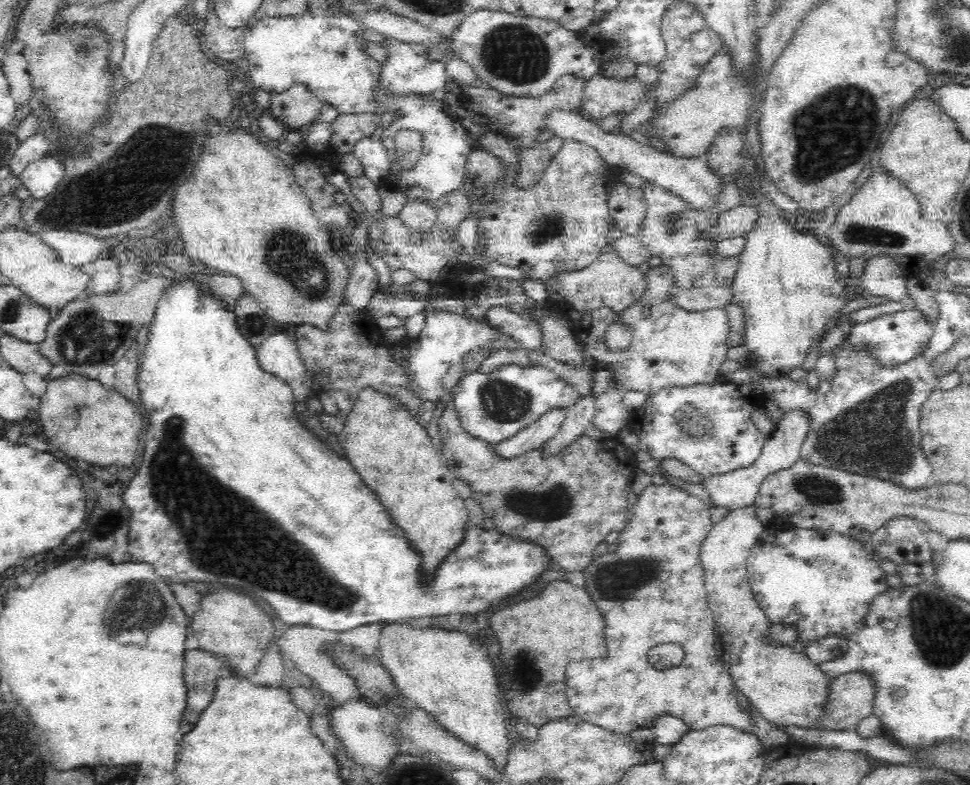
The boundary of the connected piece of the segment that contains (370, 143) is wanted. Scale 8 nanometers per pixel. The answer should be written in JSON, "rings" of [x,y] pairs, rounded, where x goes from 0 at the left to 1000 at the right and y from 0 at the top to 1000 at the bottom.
{"rings":[[[388,164],[384,173],[371,177],[365,186],[364,196],[374,211],[375,224],[389,236],[393,234],[403,211],[399,189],[393,177],[393,166]]]}

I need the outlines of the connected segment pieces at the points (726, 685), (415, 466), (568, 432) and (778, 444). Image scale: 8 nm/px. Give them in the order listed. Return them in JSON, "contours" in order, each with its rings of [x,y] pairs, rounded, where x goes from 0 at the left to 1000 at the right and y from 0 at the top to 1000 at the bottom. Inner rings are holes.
{"contours":[[[[687,615],[682,619],[669,618],[663,622],[658,629],[658,636],[655,642],[649,645],[644,660],[643,673],[638,678],[636,692],[637,699],[631,706],[623,704],[615,712],[609,713],[608,718],[601,726],[602,727],[602,744],[604,752],[610,762],[610,767],[614,769],[616,780],[623,787],[623,815],[625,819],[625,833],[623,838],[612,838],[612,841],[604,841],[604,843],[586,843],[584,848],[584,869],[582,869],[582,885],[585,889],[586,899],[590,903],[591,911],[598,913],[598,917],[608,920],[608,922],[623,929],[629,935],[643,935],[648,936],[654,930],[660,927],[672,927],[676,915],[693,911],[701,917],[704,917],[711,930],[728,930],[730,925],[751,924],[760,927],[764,931],[778,932],[778,925],[773,916],[773,911],[767,906],[763,897],[761,897],[761,887],[757,882],[757,870],[749,851],[741,842],[738,833],[738,827],[735,824],[737,819],[736,808],[736,791],[735,782],[730,772],[730,758],[727,750],[727,739],[725,738],[725,724],[723,713],[721,712],[721,703],[724,689],[729,684],[732,674],[735,671],[732,664],[731,646],[719,631],[713,631],[707,624],[700,623],[696,618]],[[686,818],[697,818],[701,820],[706,831],[706,837],[702,847],[689,855],[675,855],[671,854],[671,846],[668,842],[668,828],[685,820]]],[[[382,494],[371,497],[366,520],[355,532],[355,545],[348,557],[358,587],[373,614],[381,622],[381,627],[390,634],[394,647],[400,652],[404,668],[416,678],[425,704],[432,711],[433,740],[436,744],[443,741],[454,718],[462,711],[464,703],[474,696],[480,680],[482,651],[478,636],[466,618],[471,606],[456,592],[454,577],[443,563],[439,546],[428,536],[420,520]]],[[[606,501],[601,506],[598,504],[597,511],[586,520],[584,532],[577,543],[575,553],[560,567],[561,577],[573,578],[575,573],[592,563],[598,554],[609,552],[614,510],[615,506],[612,502]]],[[[816,520],[806,530],[802,543],[792,553],[784,581],[773,594],[760,596],[746,604],[725,608],[723,615],[731,627],[735,645],[748,646],[752,650],[776,645],[784,615],[793,604],[811,599],[824,585],[825,569],[835,545],[837,545],[837,526],[829,520]]]]}

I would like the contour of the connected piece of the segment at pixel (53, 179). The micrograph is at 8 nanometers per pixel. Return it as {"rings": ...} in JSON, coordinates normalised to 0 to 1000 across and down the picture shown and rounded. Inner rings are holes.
{"rings":[[[55,192],[45,201],[29,208],[21,228],[26,239],[30,242],[32,252],[42,254],[49,251],[58,242],[66,220],[67,209]]]}

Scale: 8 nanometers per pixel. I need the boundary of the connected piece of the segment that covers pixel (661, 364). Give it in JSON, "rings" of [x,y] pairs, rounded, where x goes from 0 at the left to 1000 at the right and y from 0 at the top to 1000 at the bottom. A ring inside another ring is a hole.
{"rings":[[[686,338],[670,341],[666,346],[669,367],[665,380],[656,385],[641,399],[641,410],[654,424],[645,446],[629,446],[625,436],[625,418],[633,413],[632,396],[627,391],[610,396],[599,422],[603,423],[602,452],[625,461],[631,482],[643,498],[658,497],[666,502],[692,492],[715,492],[740,487],[742,465],[748,459],[753,443],[754,417],[747,392],[734,392],[722,397],[707,396],[689,383],[694,367],[694,348]],[[666,395],[670,403],[666,403]]]}

